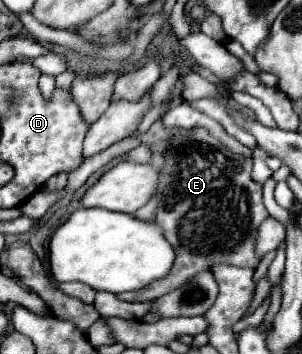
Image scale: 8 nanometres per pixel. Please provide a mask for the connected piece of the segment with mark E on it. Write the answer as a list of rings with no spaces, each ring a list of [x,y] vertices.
[[[157,119],[145,133],[137,135],[137,137],[127,137],[123,141],[117,141],[115,145],[107,147],[103,151],[103,155],[93,155],[91,159],[85,159],[83,165],[75,171],[75,175],[69,175],[67,187],[59,193],[35,193],[31,199],[27,199],[21,205],[21,213],[31,217],[31,219],[41,219],[43,213],[59,199],[63,197],[67,191],[75,191],[77,187],[81,187],[87,177],[91,173],[95,173],[97,169],[101,169],[103,165],[107,165],[111,159],[121,157],[125,151],[129,151],[131,147],[139,147],[139,145],[147,145],[151,147],[151,161],[149,163],[163,163],[157,165],[157,173],[159,173],[159,181],[157,181],[157,193],[151,195],[151,199],[133,213],[135,219],[139,221],[155,221],[165,239],[169,241],[169,245],[175,251],[175,263],[169,271],[167,277],[157,279],[153,283],[149,283],[147,287],[139,289],[135,295],[137,299],[133,299],[133,293],[121,293],[117,295],[121,301],[149,301],[149,299],[157,299],[161,295],[165,295],[167,291],[173,291],[175,287],[181,287],[187,279],[191,279],[195,273],[209,269],[213,263],[229,263],[235,267],[255,267],[259,263],[259,259],[253,253],[253,245],[255,245],[255,231],[259,227],[259,223],[269,215],[267,209],[261,203],[261,185],[255,183],[249,175],[251,175],[251,159],[233,155],[231,151],[227,151],[215,137],[211,137],[203,127],[193,127],[193,129],[177,129],[177,127],[163,127],[163,119]]]

